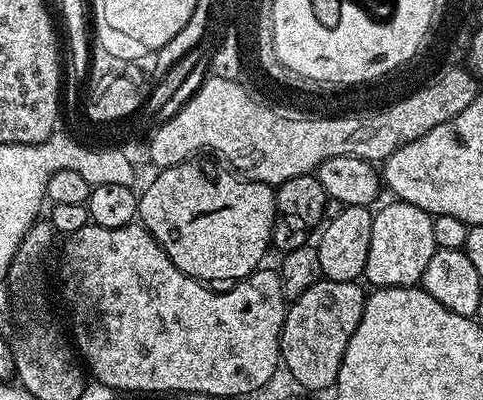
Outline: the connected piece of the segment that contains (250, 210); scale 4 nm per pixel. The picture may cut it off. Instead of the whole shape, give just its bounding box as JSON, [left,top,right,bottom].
[137,166,277,284]

